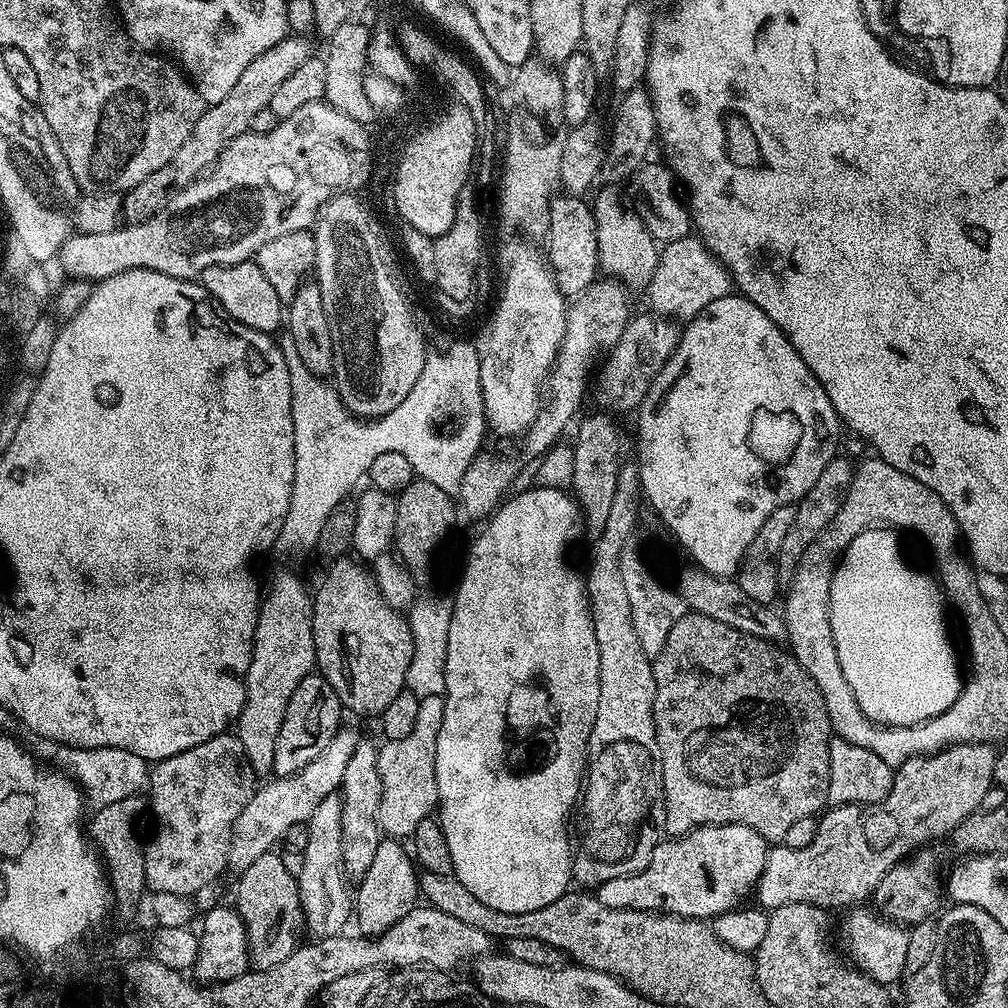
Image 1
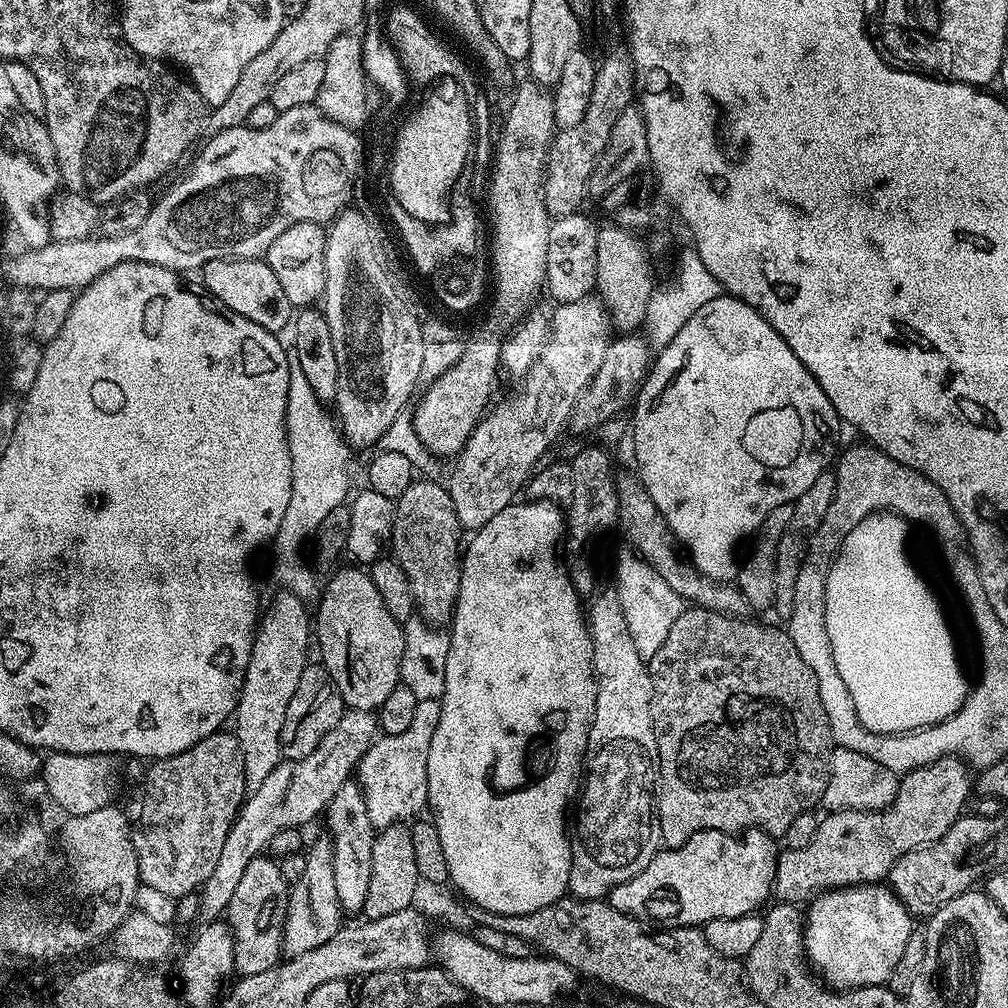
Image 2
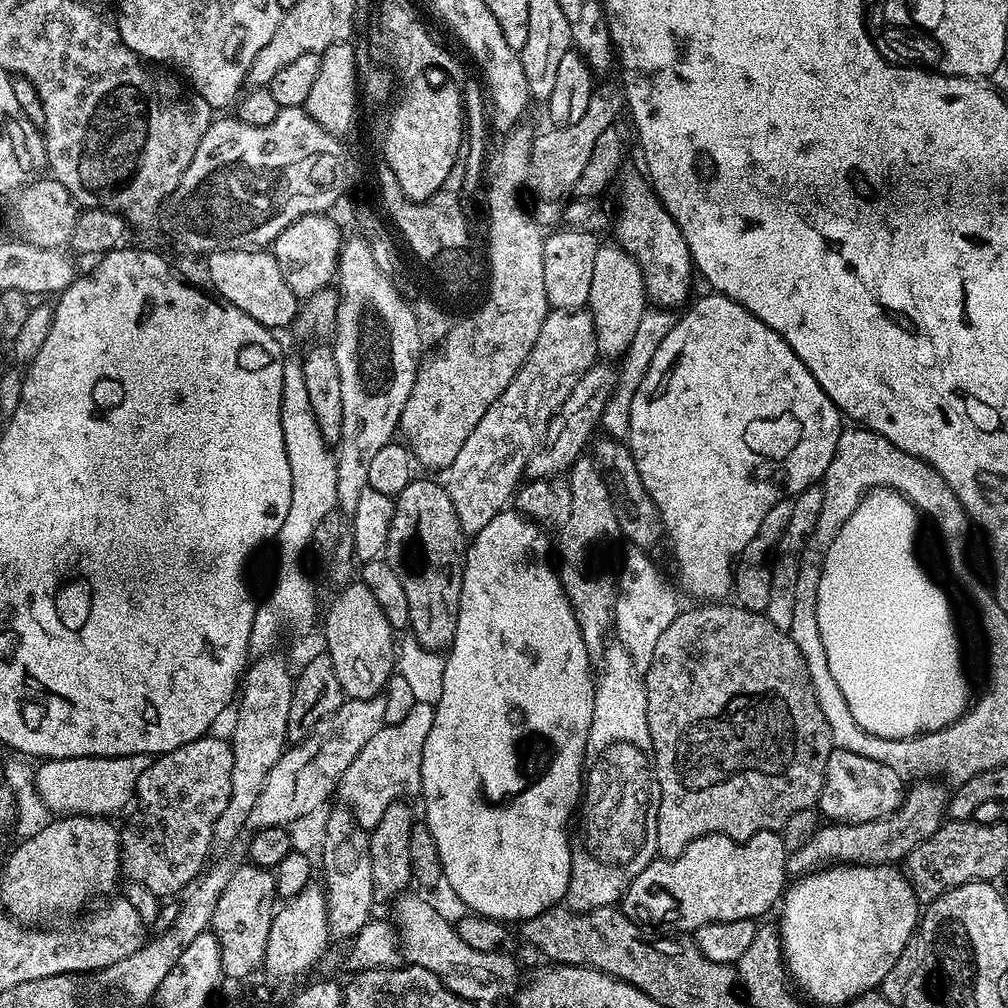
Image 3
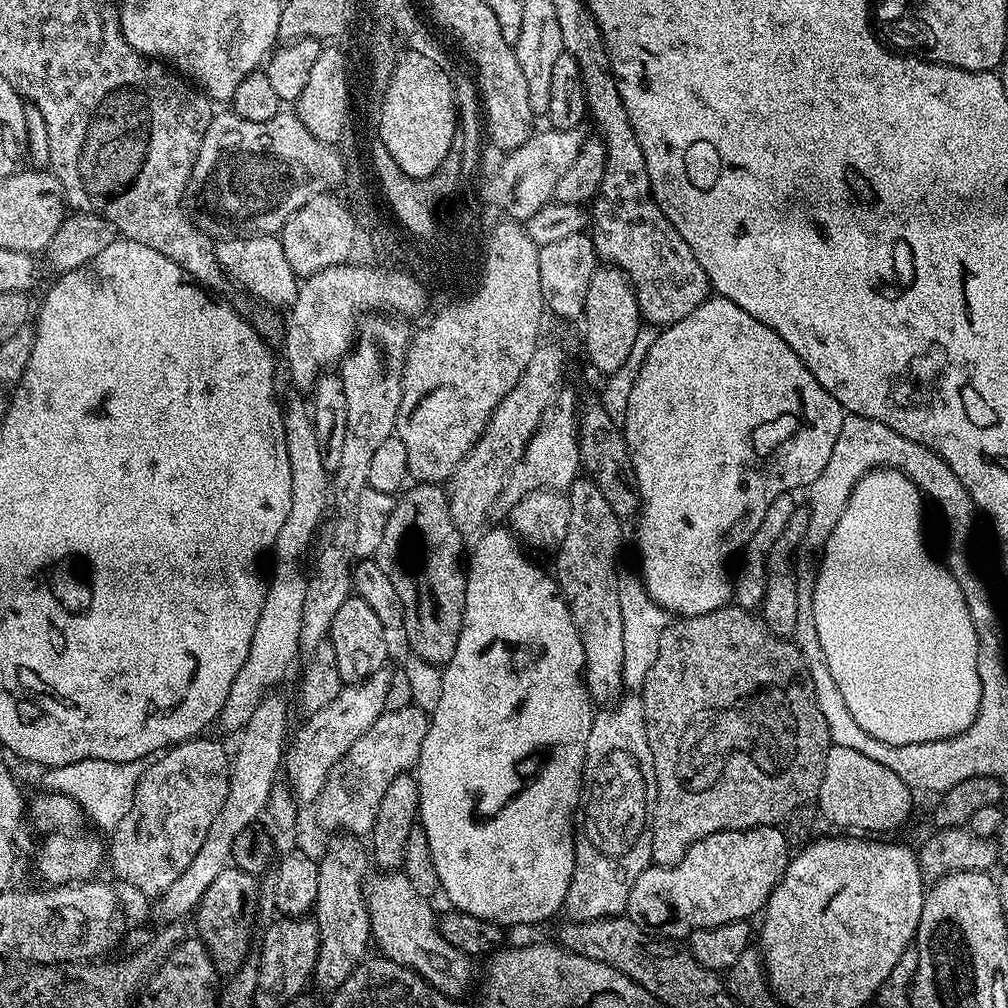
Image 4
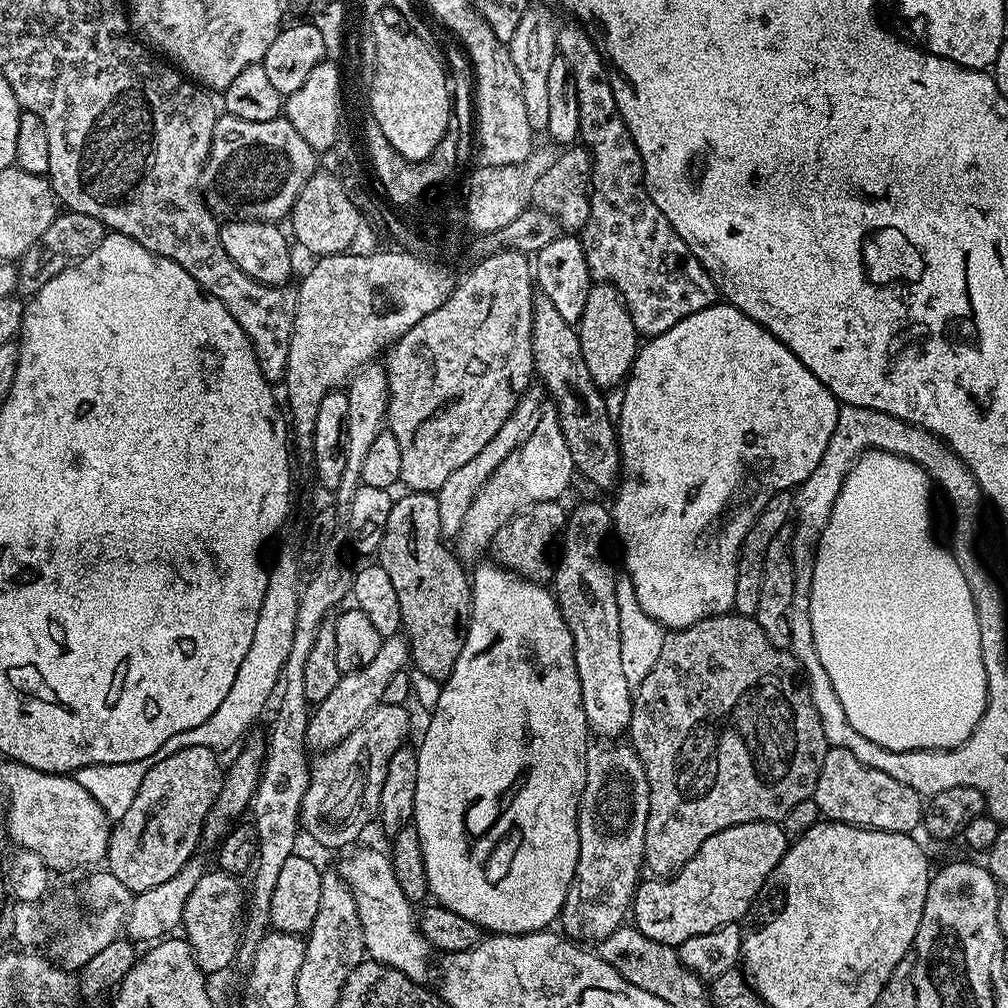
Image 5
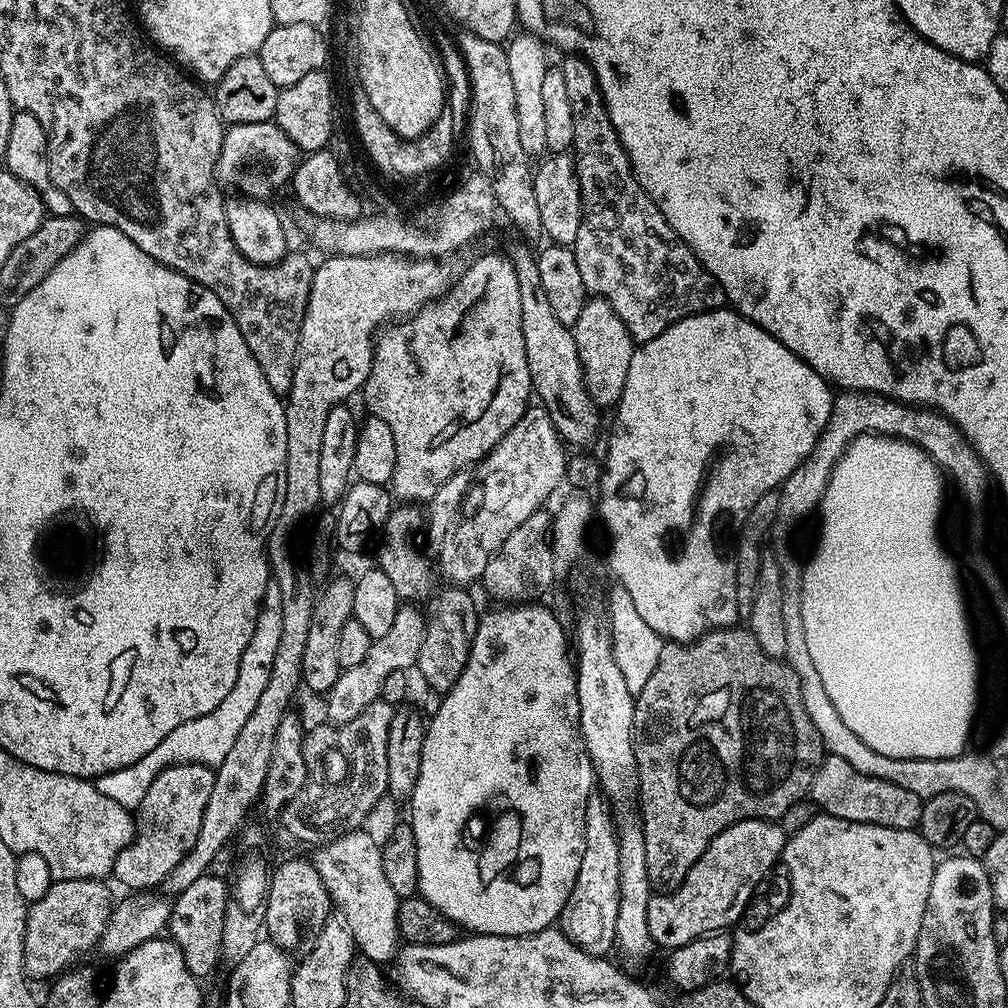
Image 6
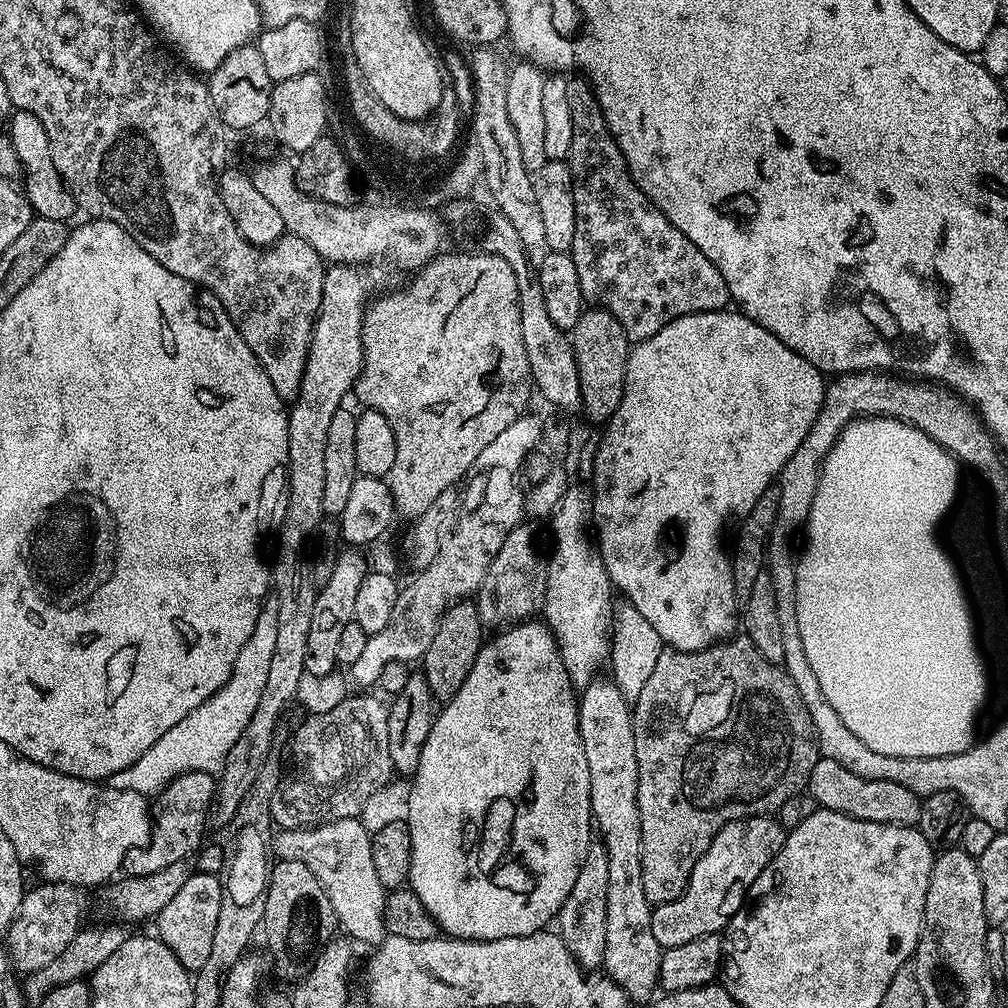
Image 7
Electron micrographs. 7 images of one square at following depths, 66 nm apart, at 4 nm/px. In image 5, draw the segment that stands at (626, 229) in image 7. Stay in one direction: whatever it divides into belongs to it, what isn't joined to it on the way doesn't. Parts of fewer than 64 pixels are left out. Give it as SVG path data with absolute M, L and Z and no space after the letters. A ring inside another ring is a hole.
M568 22L572 24L560 24L556 33L556 47L558 55L566 62L566 66L570 66L570 74L574 82L574 90L578 94L578 126L580 134L578 137L579 143L587 148L592 155L592 183L590 185L590 214L588 221L584 223L582 229L582 239L584 242L584 253L586 254L586 262L588 269L592 275L593 281L601 284L613 284L618 290L620 299L623 300L626 310L630 314L630 318L634 322L637 333L641 337L651 338L662 334L666 330L670 330L670 326L674 326L678 322L682 322L682 318L686 318L690 314L698 314L698 310L706 310L711 304L717 303L718 289L716 283L708 276L708 271L700 264L699 258L691 252L686 246L686 242L680 235L672 229L670 222L666 222L666 218L662 214L662 210L658 210L658 206L654 206L654 202L648 197L648 191L644 188L644 167L642 166L642 158L638 154L638 146L634 146L634 138L630 134L630 130L626 126L626 122L622 118L622 114L618 110L618 106L614 102L614 90L610 86L610 71L607 64L604 63L604 56L596 48L596 41L579 23Z

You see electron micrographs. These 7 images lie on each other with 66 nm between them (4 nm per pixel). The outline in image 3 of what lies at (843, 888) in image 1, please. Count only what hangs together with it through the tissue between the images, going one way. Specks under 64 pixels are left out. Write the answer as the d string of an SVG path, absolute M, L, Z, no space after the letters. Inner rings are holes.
M935 779L913 783L905 791L904 801L898 806L898 810L890 813L884 820L862 822L861 824L825 823L814 834L814 838L810 838L810 842L806 842L806 846L802 846L802 850L789 852L789 877L799 878L805 876L807 872L815 872L818 868L835 866L837 864L892 864L893 862L903 861L910 854L910 850L914 850L914 846L926 842L926 838L930 838L930 834L934 834L939 830L940 825L945 823L949 793L946 791L946 788L944 792L943 787L945 788L945 785L937 782Z

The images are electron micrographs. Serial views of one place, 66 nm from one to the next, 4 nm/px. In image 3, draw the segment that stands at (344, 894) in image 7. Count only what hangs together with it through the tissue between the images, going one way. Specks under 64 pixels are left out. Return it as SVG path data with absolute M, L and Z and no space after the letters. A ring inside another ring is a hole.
M401 894L396 897L395 927L402 945L402 956L409 965L425 967L454 994L471 1000L477 1005L492 1004L499 996L511 997L521 983L520 968L515 955L507 952L483 952L466 946L457 934L453 921L436 912L432 904L427 904L420 896Z

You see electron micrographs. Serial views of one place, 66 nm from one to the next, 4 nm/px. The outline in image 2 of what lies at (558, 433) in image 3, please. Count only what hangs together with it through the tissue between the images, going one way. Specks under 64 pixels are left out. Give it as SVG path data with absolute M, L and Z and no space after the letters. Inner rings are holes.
M620 334L609 344L602 358L602 366L598 366L598 374L578 394L578 402L574 402L574 410L570 428L576 432L588 432L599 429L602 422L612 420L621 415L635 401L654 360L654 352L647 340L640 334Z

